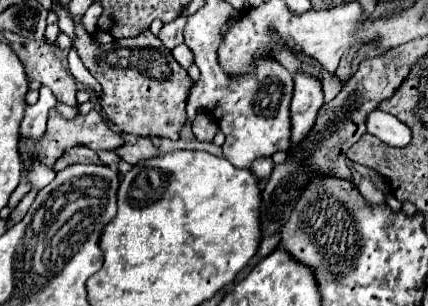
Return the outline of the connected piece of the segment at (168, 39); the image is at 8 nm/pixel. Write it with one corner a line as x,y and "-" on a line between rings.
180,16
178,20
168,22
168,24
164,24
164,26
162,26
162,30
160,30
158,38
162,40
162,44
164,44
168,50
176,48
178,44
184,44
184,36
182,36
184,24
186,24
186,16

